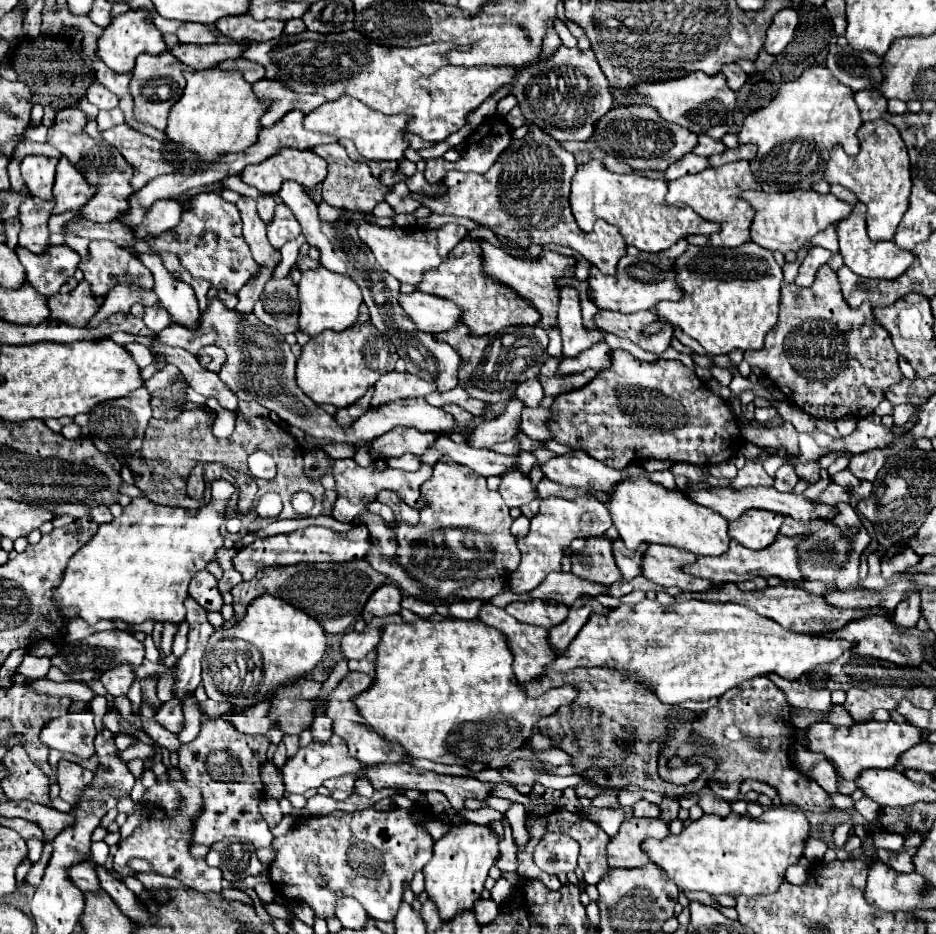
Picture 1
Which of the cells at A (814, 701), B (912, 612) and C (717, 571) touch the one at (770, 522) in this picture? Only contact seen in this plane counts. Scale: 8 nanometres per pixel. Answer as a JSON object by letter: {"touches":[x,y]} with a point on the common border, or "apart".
{"A":"apart","B":"apart","C":{"touches":[752,548]}}

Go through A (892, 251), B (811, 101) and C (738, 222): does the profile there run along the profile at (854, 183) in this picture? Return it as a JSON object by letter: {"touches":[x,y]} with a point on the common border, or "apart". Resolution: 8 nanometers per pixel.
{"A":{"touches":[866,225]},"B":{"touches":[845,149]},"C":"apart"}

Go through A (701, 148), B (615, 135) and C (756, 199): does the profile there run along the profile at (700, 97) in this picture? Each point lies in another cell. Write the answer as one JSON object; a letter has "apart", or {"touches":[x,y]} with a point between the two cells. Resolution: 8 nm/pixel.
{"A":{"touches":[709,137]},"B":{"touches":[659,116]},"C":"apart"}

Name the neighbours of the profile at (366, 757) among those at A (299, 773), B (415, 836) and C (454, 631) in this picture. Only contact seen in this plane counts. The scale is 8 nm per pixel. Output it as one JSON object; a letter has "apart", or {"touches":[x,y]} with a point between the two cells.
{"A":{"touches":[348,753]},"B":"apart","C":{"touches":[384,740]}}

